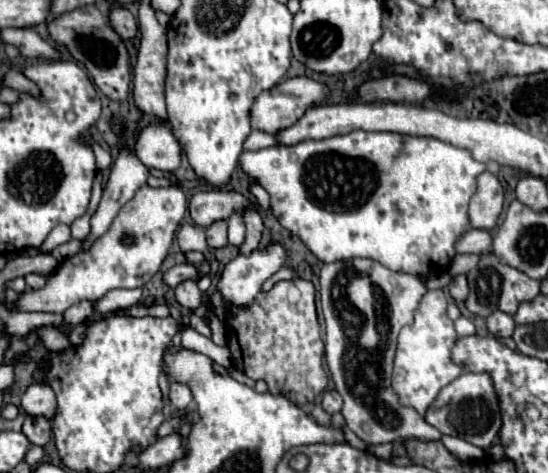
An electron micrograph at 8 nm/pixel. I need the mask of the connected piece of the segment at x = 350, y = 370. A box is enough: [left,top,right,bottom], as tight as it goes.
[320,258,442,444]

